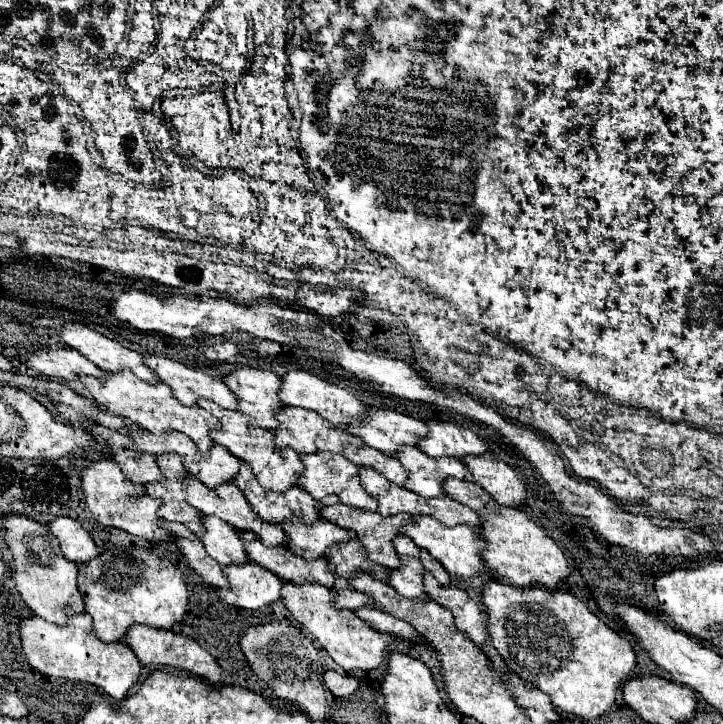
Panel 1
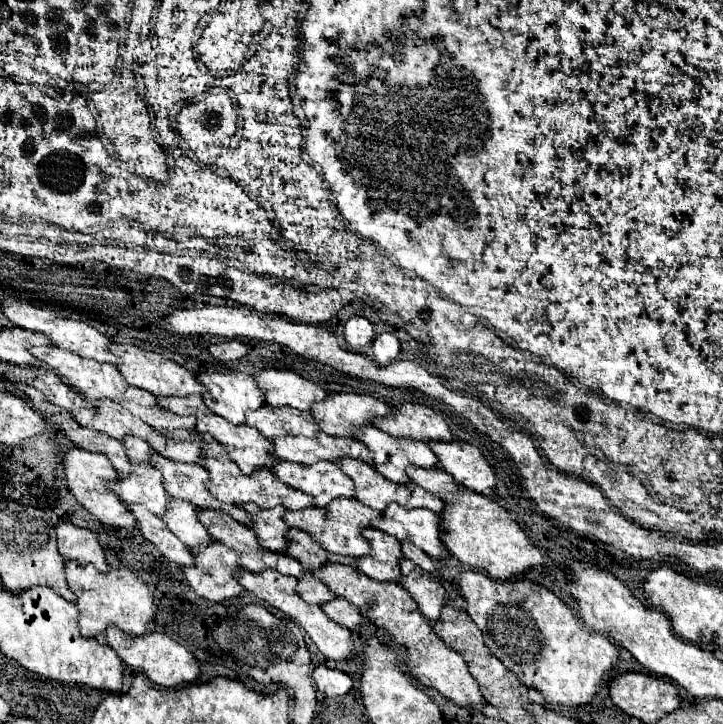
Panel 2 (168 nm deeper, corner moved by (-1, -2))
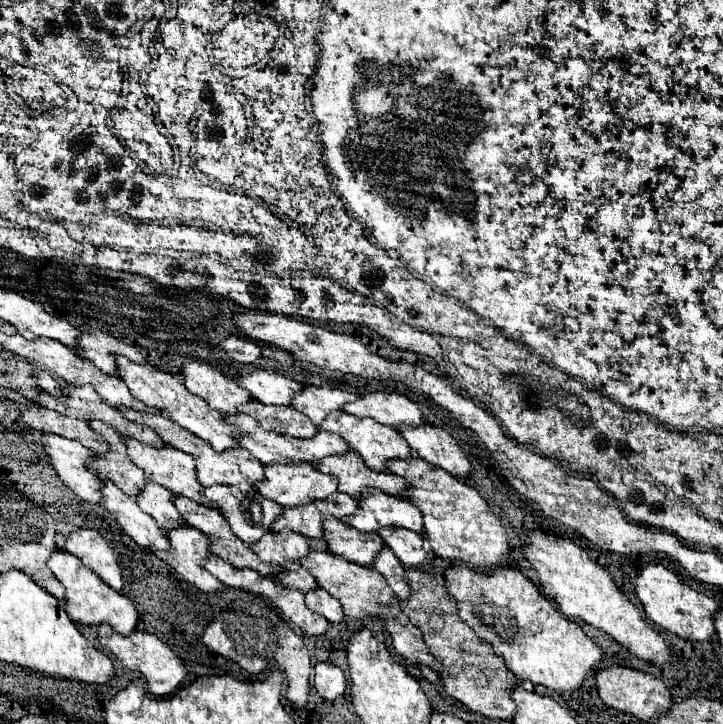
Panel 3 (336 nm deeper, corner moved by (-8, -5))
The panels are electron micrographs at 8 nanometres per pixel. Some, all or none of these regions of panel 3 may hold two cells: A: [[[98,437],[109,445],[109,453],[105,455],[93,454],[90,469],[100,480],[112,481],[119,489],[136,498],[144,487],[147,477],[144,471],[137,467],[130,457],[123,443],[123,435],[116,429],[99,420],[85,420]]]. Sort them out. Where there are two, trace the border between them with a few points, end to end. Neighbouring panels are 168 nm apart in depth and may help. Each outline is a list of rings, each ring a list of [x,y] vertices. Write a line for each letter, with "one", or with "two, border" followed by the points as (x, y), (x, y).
A: one

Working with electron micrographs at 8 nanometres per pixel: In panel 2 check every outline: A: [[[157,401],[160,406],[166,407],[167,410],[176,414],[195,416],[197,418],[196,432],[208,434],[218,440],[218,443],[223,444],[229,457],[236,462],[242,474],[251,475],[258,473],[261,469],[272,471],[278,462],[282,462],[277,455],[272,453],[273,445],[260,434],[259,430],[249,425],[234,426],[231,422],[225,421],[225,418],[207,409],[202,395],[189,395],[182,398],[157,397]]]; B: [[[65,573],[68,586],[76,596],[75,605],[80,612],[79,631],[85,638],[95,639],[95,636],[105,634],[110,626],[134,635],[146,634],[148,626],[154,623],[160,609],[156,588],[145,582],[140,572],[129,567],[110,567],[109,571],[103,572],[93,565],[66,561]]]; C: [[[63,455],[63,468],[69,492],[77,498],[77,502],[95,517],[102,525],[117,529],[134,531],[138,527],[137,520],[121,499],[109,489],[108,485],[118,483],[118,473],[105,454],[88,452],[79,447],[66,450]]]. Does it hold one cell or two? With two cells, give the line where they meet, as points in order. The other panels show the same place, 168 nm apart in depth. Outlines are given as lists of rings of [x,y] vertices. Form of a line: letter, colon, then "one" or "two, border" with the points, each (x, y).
A: one
B: one
C: one

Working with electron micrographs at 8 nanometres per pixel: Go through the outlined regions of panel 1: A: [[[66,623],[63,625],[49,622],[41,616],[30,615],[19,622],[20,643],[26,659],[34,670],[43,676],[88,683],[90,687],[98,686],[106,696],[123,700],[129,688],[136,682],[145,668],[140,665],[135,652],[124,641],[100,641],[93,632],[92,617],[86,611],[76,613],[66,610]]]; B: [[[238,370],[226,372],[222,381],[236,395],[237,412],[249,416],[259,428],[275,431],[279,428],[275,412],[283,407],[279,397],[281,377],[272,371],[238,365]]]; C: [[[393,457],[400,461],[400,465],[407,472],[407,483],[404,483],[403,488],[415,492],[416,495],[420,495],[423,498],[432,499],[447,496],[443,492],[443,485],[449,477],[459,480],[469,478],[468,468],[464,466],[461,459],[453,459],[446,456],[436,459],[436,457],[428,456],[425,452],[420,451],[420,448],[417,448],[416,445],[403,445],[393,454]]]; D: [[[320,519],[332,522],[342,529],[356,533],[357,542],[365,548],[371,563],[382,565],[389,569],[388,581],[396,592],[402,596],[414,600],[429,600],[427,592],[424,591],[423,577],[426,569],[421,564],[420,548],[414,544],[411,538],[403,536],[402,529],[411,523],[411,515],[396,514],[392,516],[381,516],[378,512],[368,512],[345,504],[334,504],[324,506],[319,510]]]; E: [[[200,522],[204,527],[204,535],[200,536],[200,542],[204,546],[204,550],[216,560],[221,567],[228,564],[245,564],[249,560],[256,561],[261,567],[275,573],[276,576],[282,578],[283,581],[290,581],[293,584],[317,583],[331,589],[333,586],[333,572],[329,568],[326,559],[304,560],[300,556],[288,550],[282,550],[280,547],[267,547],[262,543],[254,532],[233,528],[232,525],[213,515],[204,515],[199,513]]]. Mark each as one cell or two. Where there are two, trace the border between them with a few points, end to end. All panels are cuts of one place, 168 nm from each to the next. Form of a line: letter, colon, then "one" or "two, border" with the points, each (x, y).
A: one
B: one
C: one
D: two, border (401, 533), (393, 541), (394, 551), (401, 562), (397, 567), (389, 569)
E: two, border (239, 529), (238, 536), (249, 559)

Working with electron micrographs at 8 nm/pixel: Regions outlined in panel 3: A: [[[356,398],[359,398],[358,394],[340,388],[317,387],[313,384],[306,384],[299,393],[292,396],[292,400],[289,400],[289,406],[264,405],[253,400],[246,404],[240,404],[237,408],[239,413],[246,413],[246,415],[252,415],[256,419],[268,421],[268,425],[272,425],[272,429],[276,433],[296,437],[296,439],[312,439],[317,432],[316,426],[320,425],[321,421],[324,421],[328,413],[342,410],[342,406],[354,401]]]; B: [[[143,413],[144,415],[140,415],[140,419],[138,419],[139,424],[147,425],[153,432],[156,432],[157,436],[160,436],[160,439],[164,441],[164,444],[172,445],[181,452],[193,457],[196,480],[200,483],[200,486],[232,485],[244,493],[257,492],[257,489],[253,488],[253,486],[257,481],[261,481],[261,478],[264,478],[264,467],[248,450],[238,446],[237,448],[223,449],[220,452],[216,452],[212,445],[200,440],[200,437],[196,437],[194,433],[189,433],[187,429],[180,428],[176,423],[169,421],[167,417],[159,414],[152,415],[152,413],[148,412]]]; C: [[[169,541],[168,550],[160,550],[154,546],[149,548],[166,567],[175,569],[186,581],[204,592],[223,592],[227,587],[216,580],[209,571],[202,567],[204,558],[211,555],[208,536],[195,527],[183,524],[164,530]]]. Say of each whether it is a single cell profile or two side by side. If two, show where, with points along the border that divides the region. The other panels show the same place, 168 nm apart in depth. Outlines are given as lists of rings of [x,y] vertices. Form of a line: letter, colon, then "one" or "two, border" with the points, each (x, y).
A: two, border (289, 406), (299, 410), (315, 426)
B: one
C: one

